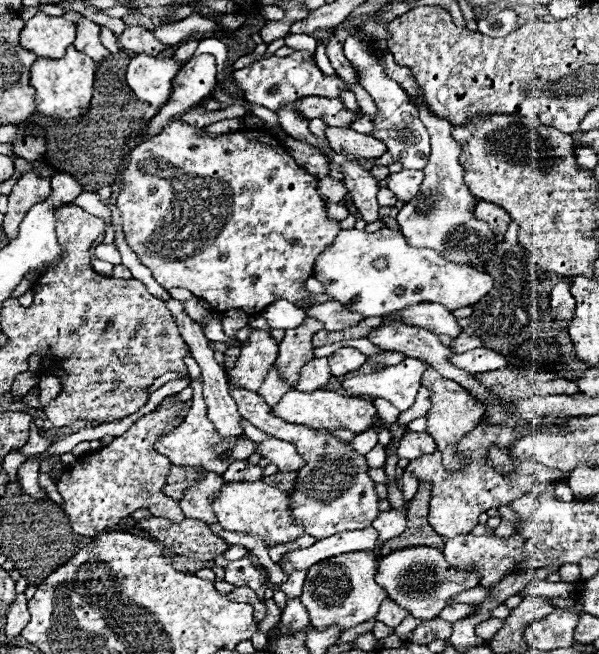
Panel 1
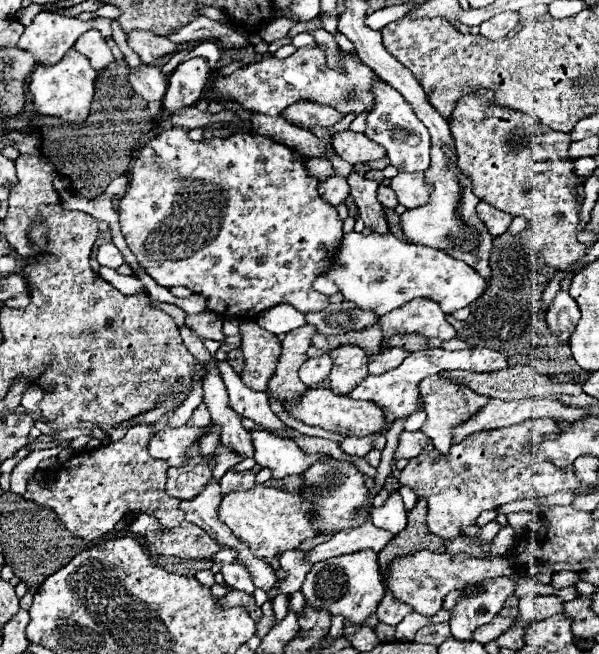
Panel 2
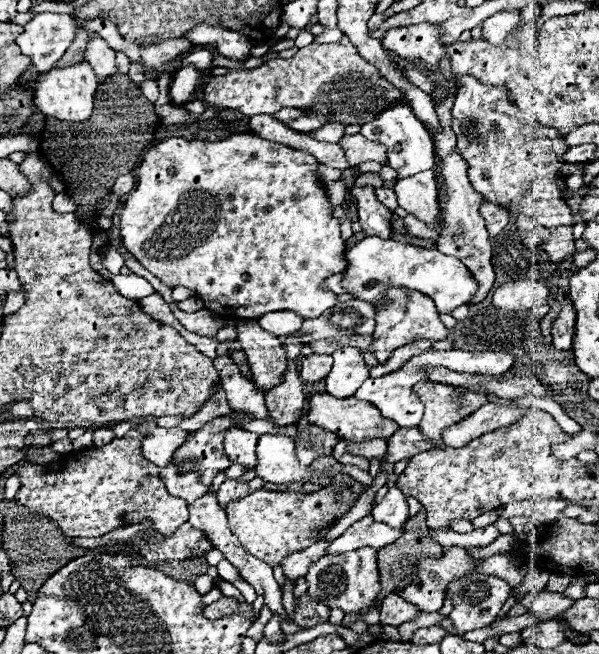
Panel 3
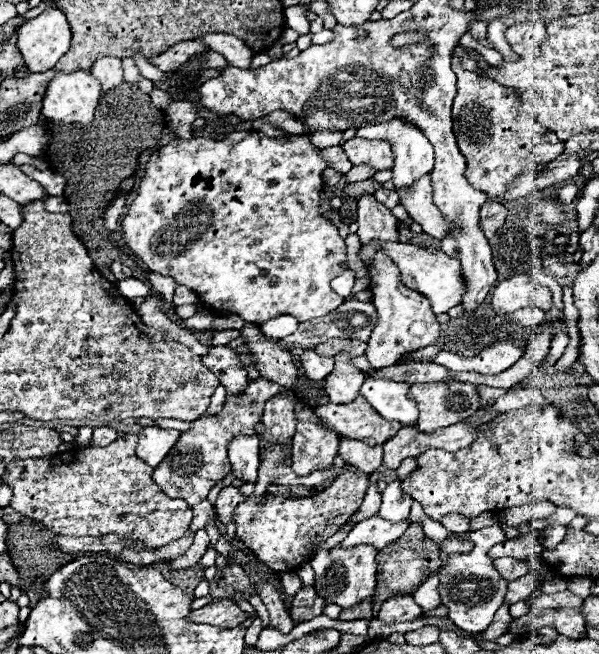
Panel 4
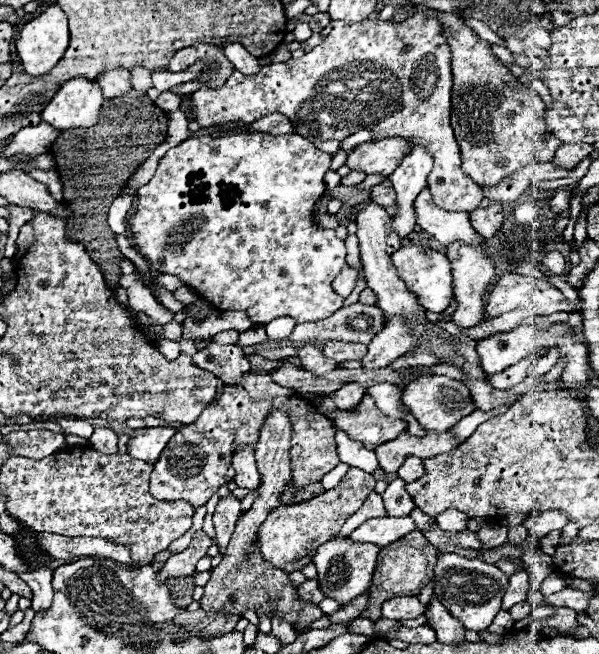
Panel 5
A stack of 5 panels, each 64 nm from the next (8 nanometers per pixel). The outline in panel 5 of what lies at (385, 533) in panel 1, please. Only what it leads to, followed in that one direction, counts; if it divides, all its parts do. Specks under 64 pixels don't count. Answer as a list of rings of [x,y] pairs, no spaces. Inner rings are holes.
[[[396,478],[388,484],[382,498],[384,498],[384,506],[388,510],[388,516],[394,516],[394,518],[408,516],[416,508],[412,496],[406,492],[406,482],[400,478]]]

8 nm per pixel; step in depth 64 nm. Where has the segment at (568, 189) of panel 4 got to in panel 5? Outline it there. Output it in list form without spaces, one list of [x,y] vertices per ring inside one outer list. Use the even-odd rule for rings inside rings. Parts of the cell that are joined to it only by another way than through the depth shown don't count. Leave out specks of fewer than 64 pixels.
[[[558,190],[558,192],[554,194],[554,198],[550,200],[550,210],[558,214],[558,212],[562,212],[564,208],[568,208],[568,196],[570,196],[568,190]]]

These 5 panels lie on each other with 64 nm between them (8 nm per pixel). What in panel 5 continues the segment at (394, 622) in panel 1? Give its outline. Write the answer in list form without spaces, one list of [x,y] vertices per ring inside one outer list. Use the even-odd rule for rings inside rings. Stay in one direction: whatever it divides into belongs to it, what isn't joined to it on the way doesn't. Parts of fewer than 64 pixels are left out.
[[[400,596],[392,598],[382,606],[382,616],[392,620],[406,620],[406,618],[418,618],[424,614],[424,604],[416,596]]]

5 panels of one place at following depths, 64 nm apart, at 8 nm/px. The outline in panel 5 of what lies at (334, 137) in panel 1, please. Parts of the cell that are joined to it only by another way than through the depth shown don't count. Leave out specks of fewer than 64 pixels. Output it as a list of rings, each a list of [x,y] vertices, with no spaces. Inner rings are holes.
[[[386,138],[380,142],[366,142],[350,152],[346,166],[354,172],[390,176],[396,164],[402,162],[402,156],[406,156],[408,150],[410,150],[410,144],[404,138]]]

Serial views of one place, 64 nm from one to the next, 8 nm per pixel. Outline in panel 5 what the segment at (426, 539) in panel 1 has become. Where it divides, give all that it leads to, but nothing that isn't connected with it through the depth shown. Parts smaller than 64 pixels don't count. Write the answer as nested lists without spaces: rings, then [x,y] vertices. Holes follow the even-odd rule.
[[[414,530],[412,534],[384,546],[378,554],[378,564],[376,564],[376,576],[372,578],[370,592],[368,592],[368,608],[362,612],[364,618],[368,620],[380,620],[382,618],[382,604],[394,596],[416,596],[434,576],[434,566],[438,560],[436,546],[432,546],[420,530]]]

